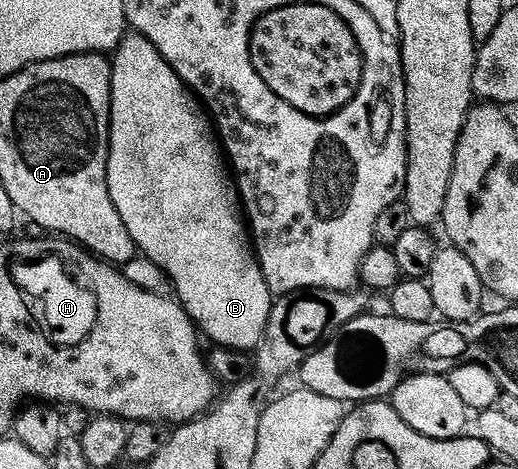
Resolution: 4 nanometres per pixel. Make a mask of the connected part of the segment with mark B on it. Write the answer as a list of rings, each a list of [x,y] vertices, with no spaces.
[[[126,33],[121,36],[117,46],[111,52],[111,77],[109,78],[109,156],[107,157],[107,189],[115,209],[119,209],[119,217],[123,217],[123,225],[127,225],[127,233],[131,233],[133,246],[144,258],[149,259],[165,272],[165,278],[173,283],[172,294],[178,303],[185,308],[193,320],[198,332],[210,339],[210,344],[226,349],[256,348],[265,335],[265,326],[269,310],[273,304],[267,281],[263,277],[257,256],[251,246],[251,235],[239,214],[239,196],[235,190],[234,180],[227,170],[222,148],[219,146],[215,127],[204,114],[197,112],[198,96],[186,87],[185,82],[171,69],[169,62],[151,45],[146,35]]]

